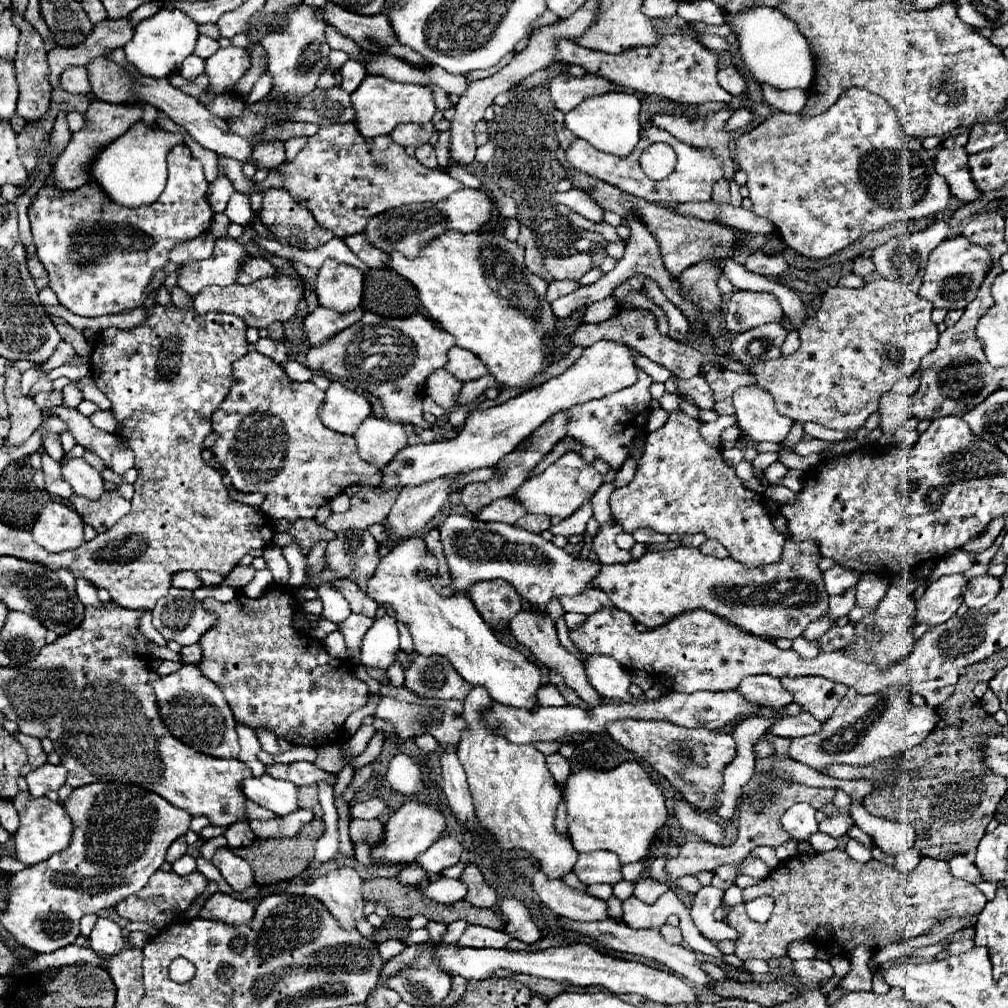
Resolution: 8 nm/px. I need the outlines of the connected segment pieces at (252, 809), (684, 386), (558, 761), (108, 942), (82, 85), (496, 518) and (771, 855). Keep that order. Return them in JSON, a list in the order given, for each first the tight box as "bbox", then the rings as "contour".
[{"bbox":[245,802,275,820],"contour":[[[247,802],[247,810],[245,810],[245,814],[247,814],[247,818],[249,820],[253,820],[253,818],[265,818],[265,820],[273,820],[275,818],[275,814],[273,812],[269,812],[269,810],[265,810],[265,808],[261,808],[261,806],[257,806],[255,802]]]},{"bbox":[675,374,713,408],"contour":[[[701,374],[693,376],[691,380],[675,378],[677,394],[691,398],[699,408],[713,408],[713,392]]]},{"bbox":[547,752,569,790],"contour":[[[553,752],[547,756],[547,766],[559,786],[559,790],[565,788],[567,784],[567,776],[569,776],[569,764],[567,764],[567,758],[563,758],[559,752]]]},{"bbox":[89,918,125,956],"contour":[[[99,918],[91,936],[89,936],[89,946],[99,954],[99,956],[113,956],[121,948],[125,948],[125,936],[119,924],[115,924],[109,918]]]},{"bbox":[61,66,91,94],"contour":[[[83,66],[63,70],[63,74],[61,74],[61,88],[71,92],[71,94],[87,94],[87,92],[91,92],[87,70]]]},{"bbox":[477,496,527,524],"contour":[[[507,496],[503,500],[497,500],[489,506],[485,506],[477,518],[485,520],[485,522],[505,522],[505,524],[515,524],[521,516],[525,516],[527,510],[525,506],[515,498],[515,496]]]},{"bbox":[751,846,779,870],"contour":[[[757,846],[757,848],[753,848],[751,850],[751,856],[759,856],[771,870],[773,868],[777,868],[777,864],[779,864],[779,860],[777,860],[777,856],[775,856],[775,850],[773,848],[765,848],[765,846]]]}]

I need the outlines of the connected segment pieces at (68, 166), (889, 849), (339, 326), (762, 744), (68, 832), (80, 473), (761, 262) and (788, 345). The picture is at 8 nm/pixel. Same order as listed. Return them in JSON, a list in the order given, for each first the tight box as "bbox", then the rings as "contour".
[{"bbox":[53,102,143,192],"contour":[[[91,102],[87,110],[87,128],[81,132],[72,134],[71,142],[67,144],[65,152],[55,160],[53,164],[53,178],[55,178],[55,188],[61,192],[69,192],[81,187],[89,181],[87,168],[95,154],[111,140],[121,136],[123,132],[129,130],[131,124],[141,120],[143,108],[139,104],[109,104],[109,102]]]},{"bbox":[849,800,915,856],"contour":[[[853,800],[849,806],[853,822],[871,836],[873,844],[877,844],[881,850],[885,850],[891,856],[897,856],[903,850],[909,850],[915,840],[915,828],[909,824],[891,822],[885,818],[871,816],[861,802]]]},{"bbox":[303,306,363,348],"contour":[[[319,306],[315,312],[305,316],[303,332],[305,332],[311,348],[319,348],[325,342],[329,342],[329,338],[339,334],[343,328],[349,328],[351,324],[355,324],[361,316],[363,316],[361,308],[353,310],[349,314],[341,314],[341,312],[335,312],[331,308]]]},{"bbox":[753,732,775,758],"contour":[[[765,732],[761,738],[757,738],[755,742],[753,742],[753,754],[755,754],[755,758],[769,758],[769,756],[773,756],[775,754],[775,746],[765,738],[765,736],[769,736],[771,732]]]},{"bbox":[13,792,73,866],"contour":[[[19,792],[13,798],[13,804],[19,812],[19,820],[21,826],[15,832],[15,856],[17,860],[21,860],[27,866],[39,864],[47,858],[51,858],[53,854],[61,852],[67,848],[67,844],[71,844],[71,836],[73,836],[73,822],[69,818],[69,814],[65,812],[63,804],[53,802],[49,798],[35,798],[29,792]]]},{"bbox":[61,458,107,500],"contour":[[[83,458],[61,460],[61,472],[63,478],[75,490],[75,494],[79,496],[85,496],[89,500],[99,500],[107,492],[101,474],[93,466],[89,466]]]},{"bbox":[745,250,787,276],"contour":[[[757,250],[757,252],[753,252],[753,254],[747,258],[745,268],[753,270],[755,274],[761,274],[761,276],[765,276],[765,274],[779,276],[779,274],[783,274],[783,272],[787,270],[787,262],[785,262],[785,258],[783,258],[781,252],[767,254],[767,252]]]},{"bbox":[781,330,799,356],"contour":[[[793,330],[793,332],[789,332],[789,334],[787,334],[787,338],[785,338],[785,342],[783,342],[781,352],[787,356],[787,354],[793,354],[797,348],[799,348],[799,334]]]}]

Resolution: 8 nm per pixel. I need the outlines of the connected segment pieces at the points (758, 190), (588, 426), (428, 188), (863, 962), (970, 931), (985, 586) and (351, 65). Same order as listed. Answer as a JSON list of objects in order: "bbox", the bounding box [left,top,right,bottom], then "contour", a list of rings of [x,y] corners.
[{"bbox":[735,86,951,258],"contour":[[[857,86],[845,90],[841,94],[841,98],[827,112],[823,112],[819,116],[775,112],[771,118],[761,122],[757,128],[741,134],[735,140],[735,162],[747,174],[747,188],[749,188],[749,198],[753,202],[753,212],[771,220],[775,224],[777,232],[781,234],[781,238],[785,240],[785,244],[789,248],[793,248],[795,252],[799,252],[803,256],[809,256],[809,258],[827,258],[827,256],[847,248],[849,244],[853,244],[861,236],[865,236],[869,232],[875,232],[875,230],[879,230],[879,228],[883,228],[891,222],[935,216],[937,212],[943,212],[947,208],[947,202],[949,202],[949,196],[951,196],[949,194],[949,184],[945,182],[943,176],[937,174],[937,170],[933,166],[933,160],[929,158],[927,150],[921,146],[921,142],[917,138],[903,132],[903,128],[899,124],[899,118],[897,118],[897,112],[885,100],[881,100],[881,96],[877,96],[873,92],[867,92],[865,88],[857,88]]]},{"bbox":[567,370,653,468],"contour":[[[639,370],[639,378],[633,386],[629,386],[621,392],[613,392],[609,396],[603,396],[599,400],[589,400],[583,406],[571,408],[567,436],[573,436],[577,440],[577,446],[573,450],[579,452],[581,456],[585,456],[587,462],[593,462],[593,458],[599,456],[611,468],[619,468],[623,464],[623,460],[627,458],[633,442],[637,438],[645,436],[645,422],[651,412],[651,408],[649,408],[651,382],[653,380],[643,370]]]},{"bbox":[277,124,463,238],"contour":[[[331,124],[319,128],[309,144],[297,154],[293,162],[277,168],[283,176],[283,188],[291,192],[305,208],[309,208],[321,228],[331,230],[337,238],[363,232],[367,218],[381,214],[401,204],[441,202],[463,184],[451,178],[445,170],[425,168],[405,148],[393,144],[391,136],[377,136],[373,140],[361,136],[355,124]]]},{"bbox":[837,950,873,994],"contour":[[[857,950],[853,952],[853,956],[849,956],[851,972],[837,984],[837,988],[843,990],[843,994],[855,990],[871,990],[873,972],[867,968],[867,960],[869,960],[869,952],[865,950]]]},{"bbox":[943,924,975,956],"contour":[[[969,924],[969,926],[961,928],[959,932],[947,936],[947,946],[943,948],[943,952],[945,952],[947,956],[963,954],[963,952],[967,952],[969,948],[975,946],[975,944],[973,944],[973,938],[975,938],[975,928],[973,928],[973,924]]]},{"bbox":[963,576,999,608],"contour":[[[977,576],[971,578],[963,590],[963,600],[969,608],[981,608],[991,602],[999,592],[999,580],[993,576]]]},{"bbox":[339,60,367,94],"contour":[[[347,60],[347,62],[341,66],[339,74],[341,74],[341,88],[343,88],[345,92],[349,92],[349,94],[351,94],[351,92],[363,82],[363,78],[367,76],[365,66],[357,64],[355,60]]]}]

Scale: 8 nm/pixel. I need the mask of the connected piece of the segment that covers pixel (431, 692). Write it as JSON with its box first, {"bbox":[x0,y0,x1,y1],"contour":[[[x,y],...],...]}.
{"bbox":[405,652,471,700],"contour":[[[411,652],[411,666],[405,670],[405,686],[419,696],[463,700],[471,684],[465,682],[445,656],[421,656]]]}

